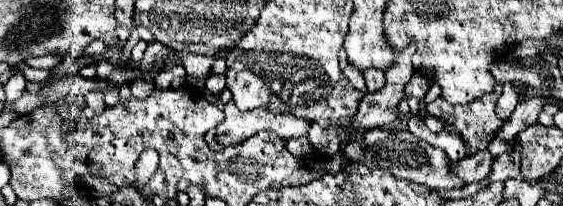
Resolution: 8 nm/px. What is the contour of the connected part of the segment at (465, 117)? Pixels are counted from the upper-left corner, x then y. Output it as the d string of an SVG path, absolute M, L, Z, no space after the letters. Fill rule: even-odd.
M438 97L432 101L426 111L428 115L434 115L438 119L446 119L448 125L458 129L466 143L468 155L476 151L486 151L490 141L494 139L494 133L498 127L502 127L502 119L494 113L494 99L490 101L472 101L468 105L450 105L446 99Z

